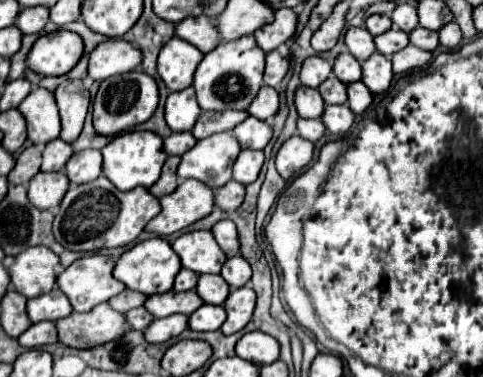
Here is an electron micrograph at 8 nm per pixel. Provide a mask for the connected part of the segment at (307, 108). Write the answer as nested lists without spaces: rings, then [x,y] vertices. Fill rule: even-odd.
[[[301,86],[295,92],[295,106],[301,118],[321,118],[325,110],[325,102],[321,100],[321,94],[307,86]]]

